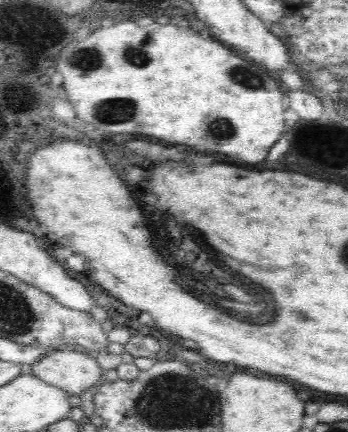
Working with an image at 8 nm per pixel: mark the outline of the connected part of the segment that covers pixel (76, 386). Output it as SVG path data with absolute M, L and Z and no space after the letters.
M75 348L47 355L28 370L39 380L52 384L70 396L80 396L104 380L94 354Z

